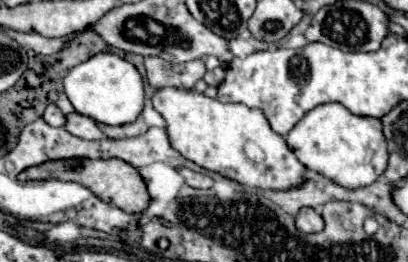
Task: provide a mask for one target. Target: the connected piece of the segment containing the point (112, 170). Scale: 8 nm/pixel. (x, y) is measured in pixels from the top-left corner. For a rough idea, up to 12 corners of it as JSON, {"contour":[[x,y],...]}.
{"contour":[[122,159],[52,161],[18,179],[62,179],[142,213],[148,191]]}

